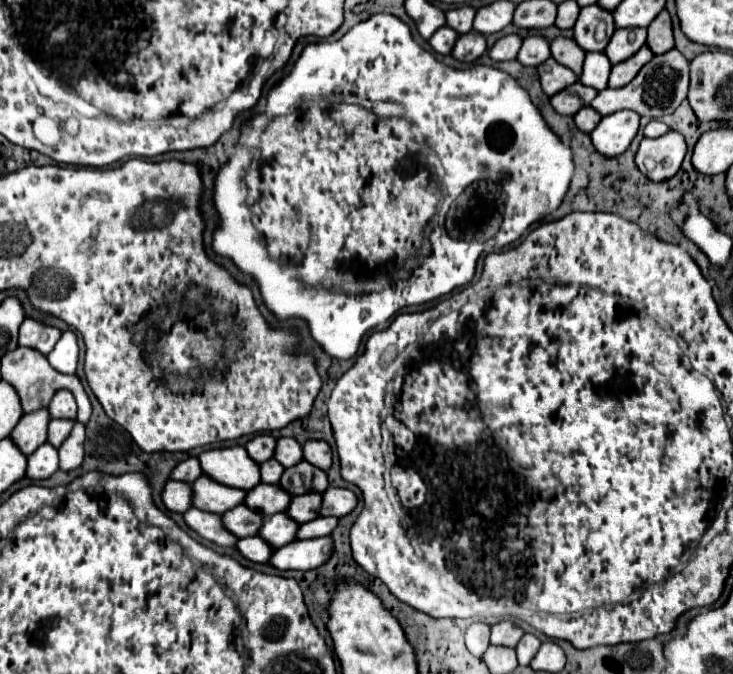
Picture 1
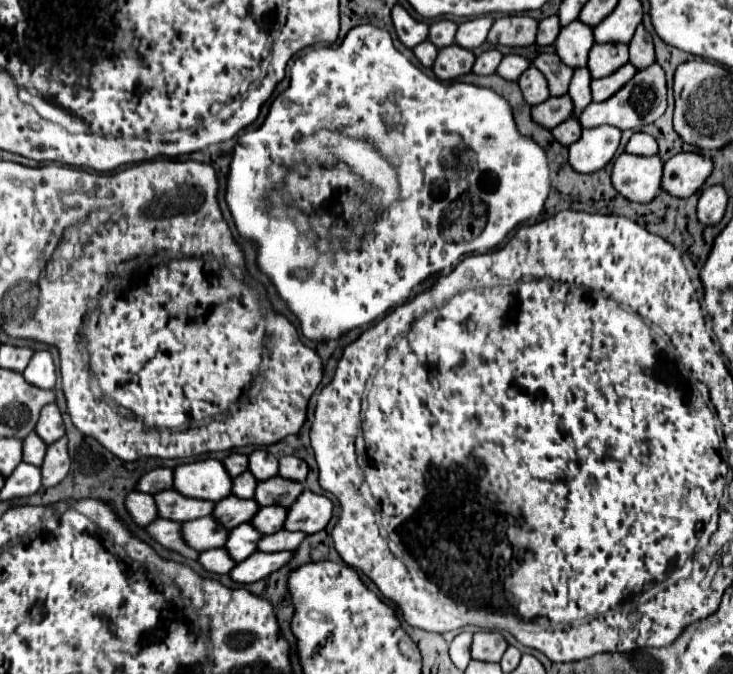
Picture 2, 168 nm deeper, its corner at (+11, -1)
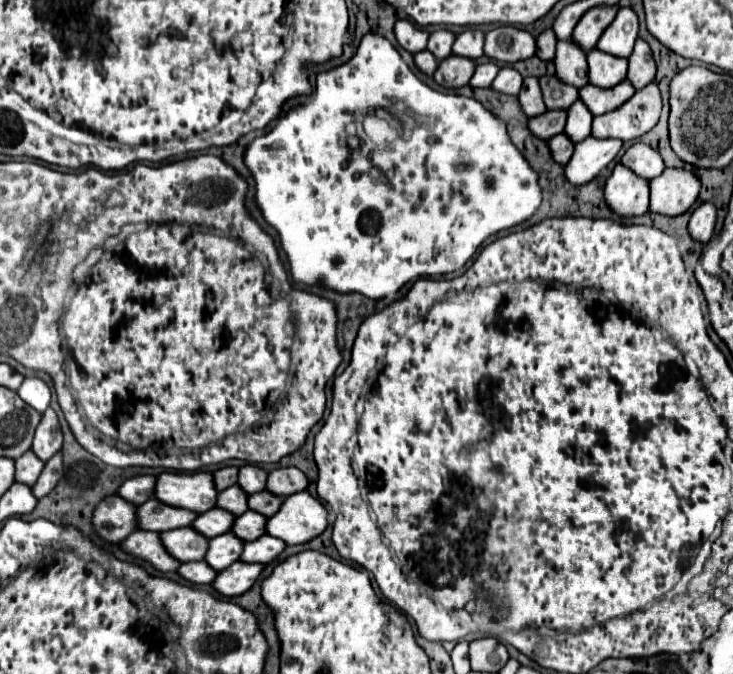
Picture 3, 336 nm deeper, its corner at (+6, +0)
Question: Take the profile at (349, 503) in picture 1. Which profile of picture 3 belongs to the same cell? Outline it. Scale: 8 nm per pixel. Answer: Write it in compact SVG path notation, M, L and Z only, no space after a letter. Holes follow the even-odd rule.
M308 490L288 496L280 510L268 518L266 532L286 544L304 544L320 536L328 526L326 506Z

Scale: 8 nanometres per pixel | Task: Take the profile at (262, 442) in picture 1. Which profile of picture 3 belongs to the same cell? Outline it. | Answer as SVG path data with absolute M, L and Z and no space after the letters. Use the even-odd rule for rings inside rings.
M224 466L220 470L214 472L214 482L216 482L216 488L222 492L226 490L228 486L236 484L238 482L238 468L236 466Z

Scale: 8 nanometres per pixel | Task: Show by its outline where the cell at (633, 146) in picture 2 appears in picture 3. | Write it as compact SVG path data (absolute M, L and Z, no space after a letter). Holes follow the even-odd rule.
M636 142L634 146L630 146L622 160L620 160L624 166L628 166L630 170L638 172L638 176L642 178L656 178L662 174L664 170L664 162L662 162L662 156L648 144L642 144L642 142Z

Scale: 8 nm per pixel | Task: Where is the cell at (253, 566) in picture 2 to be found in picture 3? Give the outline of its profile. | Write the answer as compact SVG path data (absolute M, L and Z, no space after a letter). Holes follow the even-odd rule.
M234 562L230 568L222 570L212 586L224 596L240 596L244 594L262 574L264 564L242 564Z

